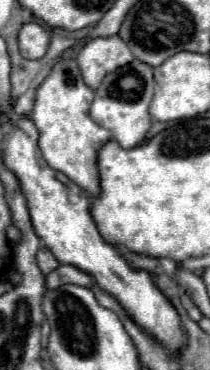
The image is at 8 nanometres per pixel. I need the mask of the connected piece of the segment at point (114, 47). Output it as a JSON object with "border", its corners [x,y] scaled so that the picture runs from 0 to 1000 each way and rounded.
{"border":[[[567,97],[414,108],[367,151],[386,205],[433,243],[471,238],[510,195],[538,195],[548,184],[576,184],[624,162],[633,162],[633,146]]]}

